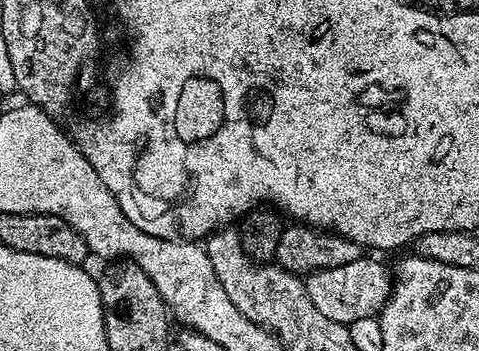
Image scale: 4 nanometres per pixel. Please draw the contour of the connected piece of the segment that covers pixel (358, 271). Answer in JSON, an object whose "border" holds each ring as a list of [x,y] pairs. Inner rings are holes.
{"border":[[[363,258],[344,266],[311,272],[305,277],[304,283],[308,298],[312,298],[312,306],[316,306],[324,318],[332,318],[332,322],[348,326],[360,318],[377,317],[381,313],[390,297],[392,272],[378,260]]]}

